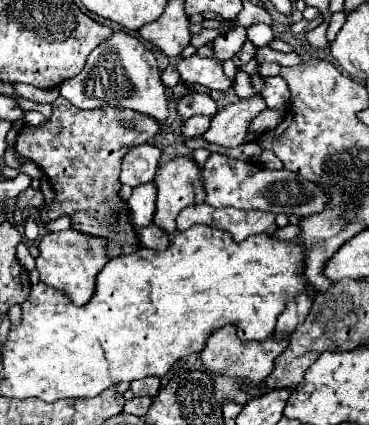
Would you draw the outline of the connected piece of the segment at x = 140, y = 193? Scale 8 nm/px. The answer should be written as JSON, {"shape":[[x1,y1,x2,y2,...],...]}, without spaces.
{"shape":[[144,183,134,187,132,197,128,199,130,219,136,227,146,227,152,223,154,211,156,211,156,187,154,183]]}

